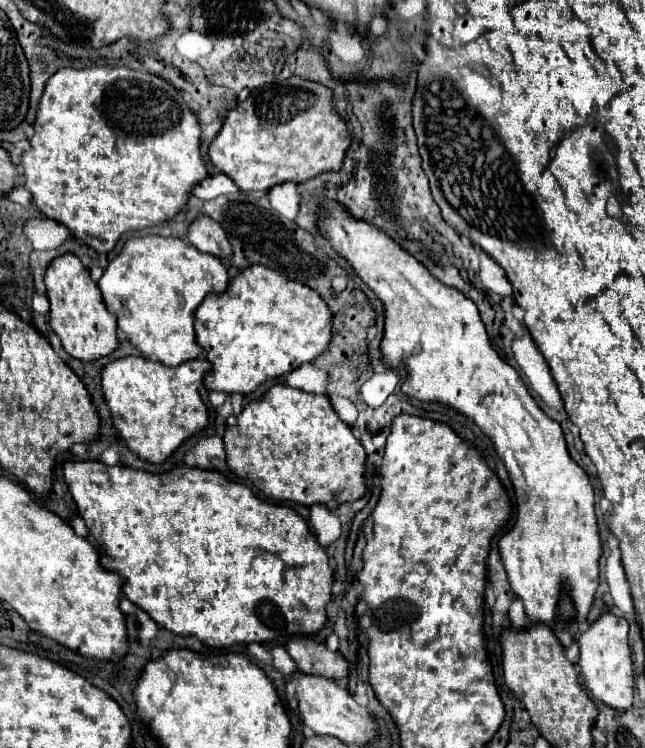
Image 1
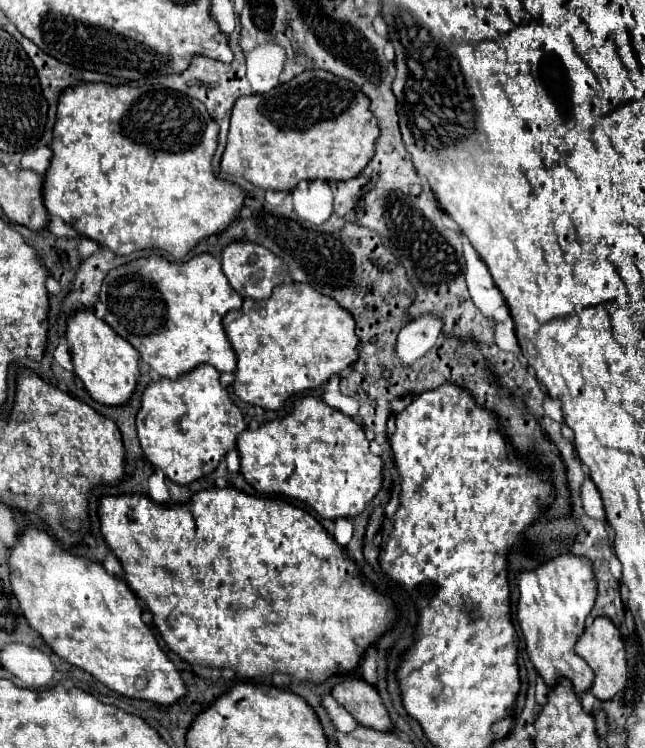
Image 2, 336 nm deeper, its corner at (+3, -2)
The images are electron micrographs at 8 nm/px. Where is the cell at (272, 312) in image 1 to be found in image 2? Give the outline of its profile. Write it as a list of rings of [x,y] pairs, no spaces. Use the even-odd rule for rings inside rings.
[[[286,282],[286,284],[278,284],[268,300],[246,298],[242,308],[232,310],[224,316],[222,324],[236,352],[236,370],[232,382],[234,394],[240,400],[248,404],[256,404],[266,410],[280,410],[284,400],[290,398],[292,394],[320,388],[330,376],[340,374],[358,358],[356,354],[358,338],[354,334],[352,314],[348,314],[348,310],[344,310],[334,298],[316,292],[310,284]]]

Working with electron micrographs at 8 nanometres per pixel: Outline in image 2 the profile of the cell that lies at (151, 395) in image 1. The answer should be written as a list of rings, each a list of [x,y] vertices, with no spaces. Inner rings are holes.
[[[200,364],[176,380],[160,378],[158,382],[150,382],[142,392],[140,410],[136,414],[136,430],[144,456],[162,470],[168,480],[182,486],[210,474],[218,466],[220,458],[236,446],[236,438],[244,428],[246,422],[242,412],[232,404],[228,392],[220,386],[220,372],[210,364]]]

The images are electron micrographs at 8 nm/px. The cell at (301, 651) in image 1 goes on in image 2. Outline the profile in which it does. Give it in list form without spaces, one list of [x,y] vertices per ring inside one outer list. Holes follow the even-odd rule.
[[[346,678],[334,684],[332,696],[358,720],[358,724],[372,726],[376,730],[392,728],[392,722],[376,688],[362,678]]]

